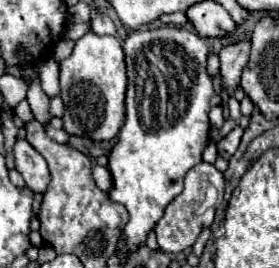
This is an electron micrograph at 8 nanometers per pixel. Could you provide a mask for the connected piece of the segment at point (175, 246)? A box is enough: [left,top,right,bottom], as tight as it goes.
[154,162,224,252]

